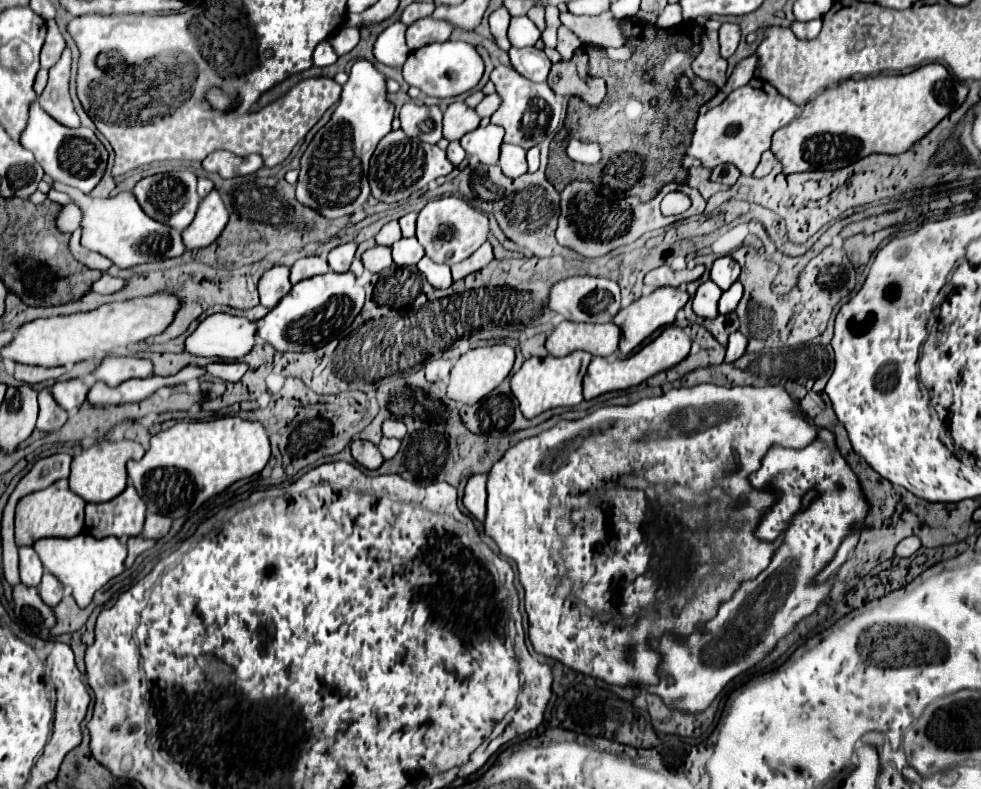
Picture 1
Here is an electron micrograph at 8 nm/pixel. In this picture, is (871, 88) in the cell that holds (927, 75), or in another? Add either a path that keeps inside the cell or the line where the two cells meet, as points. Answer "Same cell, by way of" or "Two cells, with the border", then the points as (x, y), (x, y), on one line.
Same cell, by way of (891, 93)

